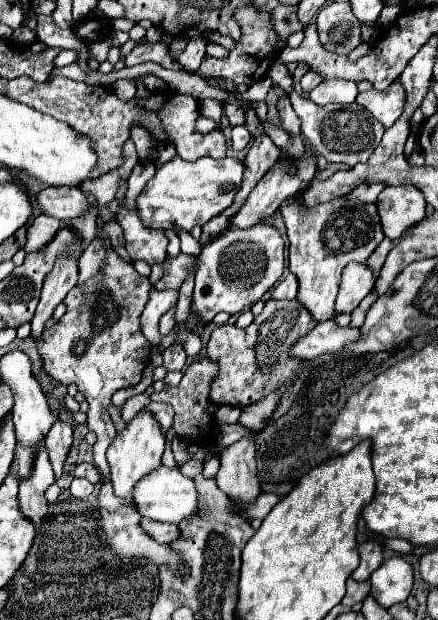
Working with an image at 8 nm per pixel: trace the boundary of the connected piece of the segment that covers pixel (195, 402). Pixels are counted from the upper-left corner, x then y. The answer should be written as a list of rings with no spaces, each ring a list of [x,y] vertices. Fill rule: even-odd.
[[[200,358],[196,360],[192,366],[188,366],[188,370],[184,372],[184,378],[178,386],[164,386],[162,392],[154,392],[150,398],[154,402],[168,402],[172,404],[176,416],[174,416],[174,430],[178,436],[182,438],[208,438],[210,436],[210,428],[212,428],[212,418],[208,418],[208,404],[210,404],[210,380],[214,380],[214,372],[216,372],[216,364],[212,360]]]

